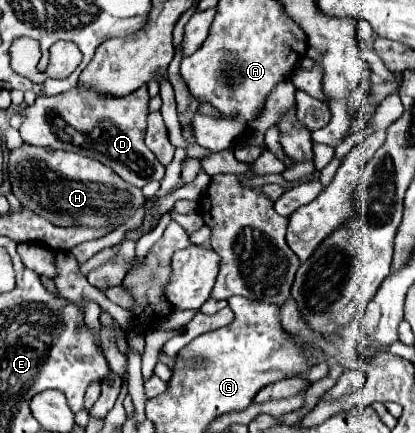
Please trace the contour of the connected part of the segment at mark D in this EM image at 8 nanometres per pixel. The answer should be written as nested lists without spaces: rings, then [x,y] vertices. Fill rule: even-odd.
[[[140,86],[128,96],[102,96],[92,88],[72,88],[55,96],[46,94],[38,96],[32,106],[24,106],[22,112],[28,116],[24,126],[20,128],[26,136],[28,144],[68,150],[76,154],[84,154],[108,164],[114,172],[120,174],[132,186],[142,188],[150,180],[162,180],[166,166],[158,162],[154,152],[144,144],[146,132],[146,116],[148,116],[148,86]],[[40,128],[40,138],[34,136]]]

